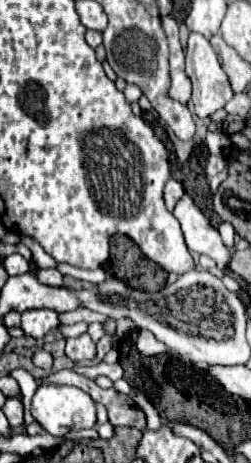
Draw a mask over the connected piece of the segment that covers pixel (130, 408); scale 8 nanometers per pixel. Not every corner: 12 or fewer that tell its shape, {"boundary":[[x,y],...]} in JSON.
{"boundary":[[73,370],[43,382],[71,384],[107,408],[113,426],[145,428],[145,414],[131,396],[103,390]]}

